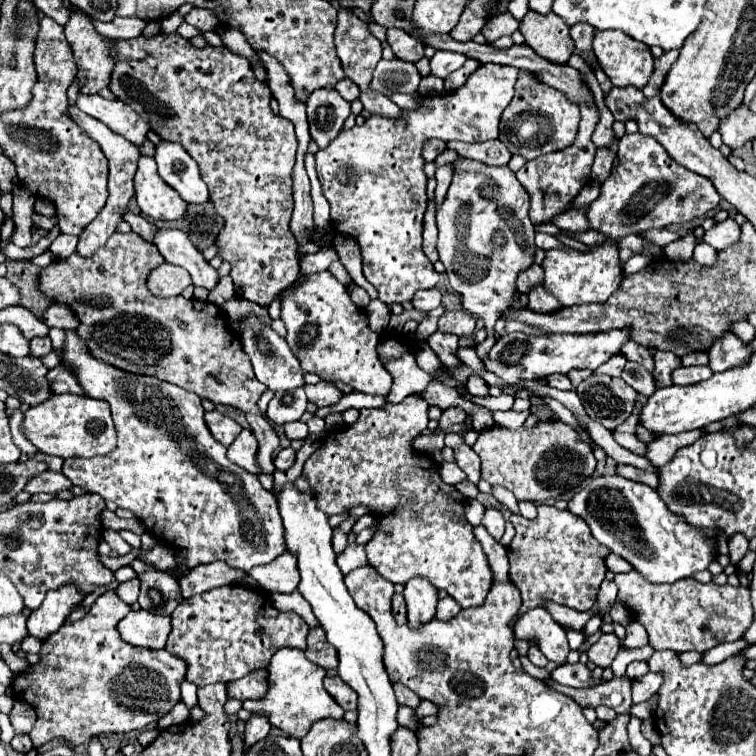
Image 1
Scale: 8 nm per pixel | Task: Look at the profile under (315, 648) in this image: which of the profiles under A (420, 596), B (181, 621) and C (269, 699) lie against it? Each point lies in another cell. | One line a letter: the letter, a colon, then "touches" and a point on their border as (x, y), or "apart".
A: apart
B: touches (306, 638)
C: touches (313, 661)

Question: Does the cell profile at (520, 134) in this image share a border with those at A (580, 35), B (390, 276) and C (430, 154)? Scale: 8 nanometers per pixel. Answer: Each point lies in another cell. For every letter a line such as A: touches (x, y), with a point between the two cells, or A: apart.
A: apart
B: touches (507, 104)
C: apart

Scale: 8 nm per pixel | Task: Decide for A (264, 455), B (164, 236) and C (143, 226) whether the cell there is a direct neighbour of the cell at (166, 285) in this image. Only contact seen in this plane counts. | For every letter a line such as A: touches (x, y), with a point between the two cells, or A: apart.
A: touches (153, 293)
B: touches (180, 268)
C: apart

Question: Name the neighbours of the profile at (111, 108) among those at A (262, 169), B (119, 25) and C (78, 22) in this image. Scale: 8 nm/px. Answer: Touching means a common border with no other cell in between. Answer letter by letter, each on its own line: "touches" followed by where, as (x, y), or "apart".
A: touches (135, 111)
B: apart
C: touches (88, 94)

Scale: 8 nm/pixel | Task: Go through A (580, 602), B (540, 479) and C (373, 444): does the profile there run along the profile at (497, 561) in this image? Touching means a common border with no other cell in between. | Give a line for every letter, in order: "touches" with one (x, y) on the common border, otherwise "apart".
A: touches (508, 562)
B: apart
C: touches (484, 552)

